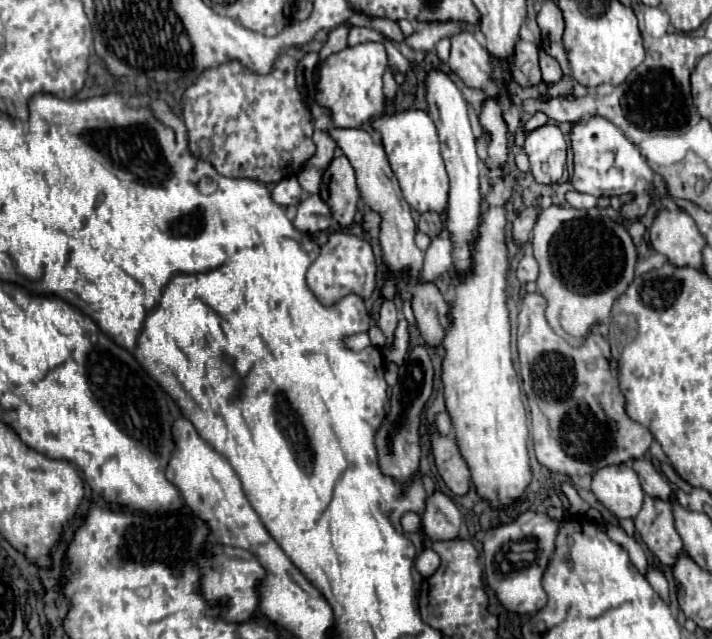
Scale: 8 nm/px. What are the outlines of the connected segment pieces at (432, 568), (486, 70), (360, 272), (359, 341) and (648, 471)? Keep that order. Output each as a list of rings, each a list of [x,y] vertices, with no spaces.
[[[430,548],[422,550],[422,552],[418,554],[418,558],[416,558],[416,570],[418,570],[424,578],[432,576],[432,574],[436,572],[438,564],[440,564],[440,558],[438,558],[438,554],[436,554],[434,550],[430,550]]]
[[[458,32],[452,36],[450,70],[470,88],[486,88],[492,76],[492,60],[484,46],[478,44],[472,32]]]
[[[338,230],[328,236],[328,242],[322,246],[320,256],[308,268],[306,280],[308,280],[308,288],[316,294],[316,298],[324,306],[332,306],[348,294],[370,298],[372,292],[376,290],[376,274],[378,274],[378,266],[370,242],[350,232]]]
[[[360,332],[360,334],[352,334],[344,338],[344,346],[348,350],[364,350],[366,346],[370,346],[370,338],[368,332]]]
[[[640,458],[640,460],[632,462],[632,466],[634,466],[634,470],[636,470],[638,476],[640,476],[640,484],[642,484],[644,494],[648,494],[650,498],[670,500],[672,488],[670,488],[670,484],[664,480],[664,476],[652,466],[650,460]]]

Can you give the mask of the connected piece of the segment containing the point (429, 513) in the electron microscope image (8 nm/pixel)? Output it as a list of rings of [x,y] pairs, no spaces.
[[[440,490],[426,498],[426,510],[422,514],[424,532],[432,540],[448,540],[458,536],[462,514],[456,504]]]

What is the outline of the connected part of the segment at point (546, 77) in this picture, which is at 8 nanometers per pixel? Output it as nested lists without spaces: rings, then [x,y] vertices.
[[[540,44],[540,68],[542,68],[542,80],[548,82],[548,84],[554,84],[554,82],[558,82],[562,78],[560,64],[556,62],[556,58],[546,54],[542,44]]]

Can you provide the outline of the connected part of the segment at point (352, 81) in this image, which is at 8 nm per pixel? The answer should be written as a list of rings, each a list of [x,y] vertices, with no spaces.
[[[364,42],[346,46],[338,54],[332,54],[318,72],[318,102],[332,110],[334,128],[360,128],[372,116],[384,112],[382,74],[386,70],[388,56],[382,42]]]

